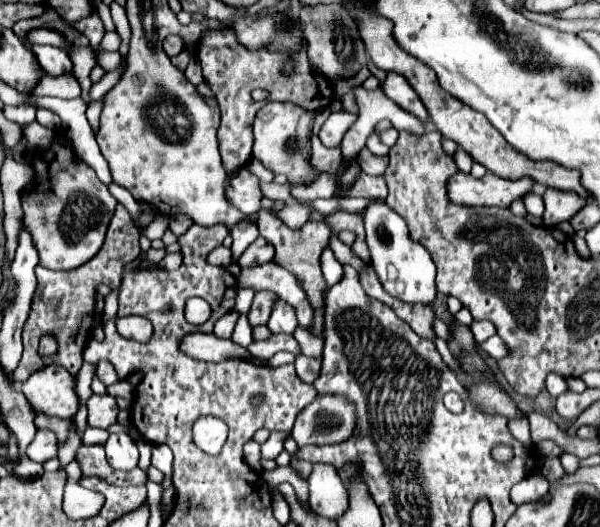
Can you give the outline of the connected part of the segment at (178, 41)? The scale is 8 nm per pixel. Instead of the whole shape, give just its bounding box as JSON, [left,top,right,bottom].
[165,34,185,56]

